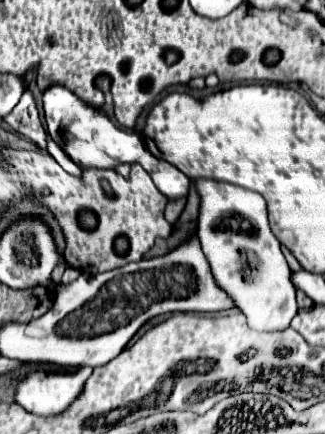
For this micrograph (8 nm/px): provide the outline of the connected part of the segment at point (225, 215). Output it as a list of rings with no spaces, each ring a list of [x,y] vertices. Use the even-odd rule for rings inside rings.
[[[196,181],[198,193],[202,197],[200,203],[200,215],[198,215],[198,237],[202,243],[202,251],[206,253],[214,279],[230,297],[234,297],[236,307],[246,315],[252,329],[258,331],[284,331],[290,327],[290,321],[294,319],[298,307],[296,307],[296,289],[290,283],[290,267],[280,251],[280,243],[270,231],[268,225],[268,213],[266,213],[266,201],[248,189],[230,185],[230,183],[218,183],[218,181]]]

